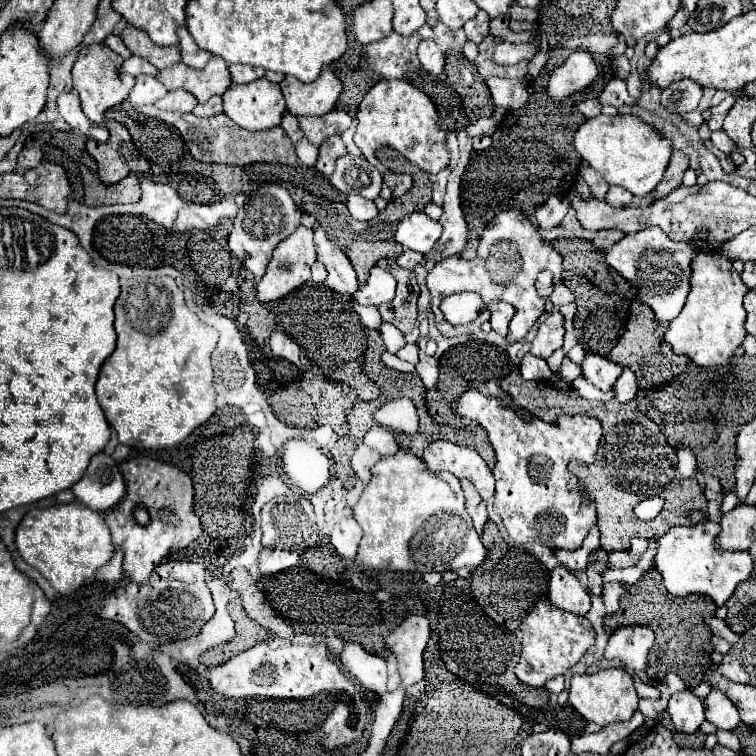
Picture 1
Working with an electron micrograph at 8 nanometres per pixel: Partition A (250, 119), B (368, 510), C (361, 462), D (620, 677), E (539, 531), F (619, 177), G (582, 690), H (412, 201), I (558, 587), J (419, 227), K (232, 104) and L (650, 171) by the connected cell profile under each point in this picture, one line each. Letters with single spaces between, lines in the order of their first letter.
A K
B
C
D G
E
F L
H
I
J

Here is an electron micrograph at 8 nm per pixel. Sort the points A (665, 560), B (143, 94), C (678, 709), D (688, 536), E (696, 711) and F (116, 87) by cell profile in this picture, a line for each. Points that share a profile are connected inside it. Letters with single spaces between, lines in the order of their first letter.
A D
B
C E
F

